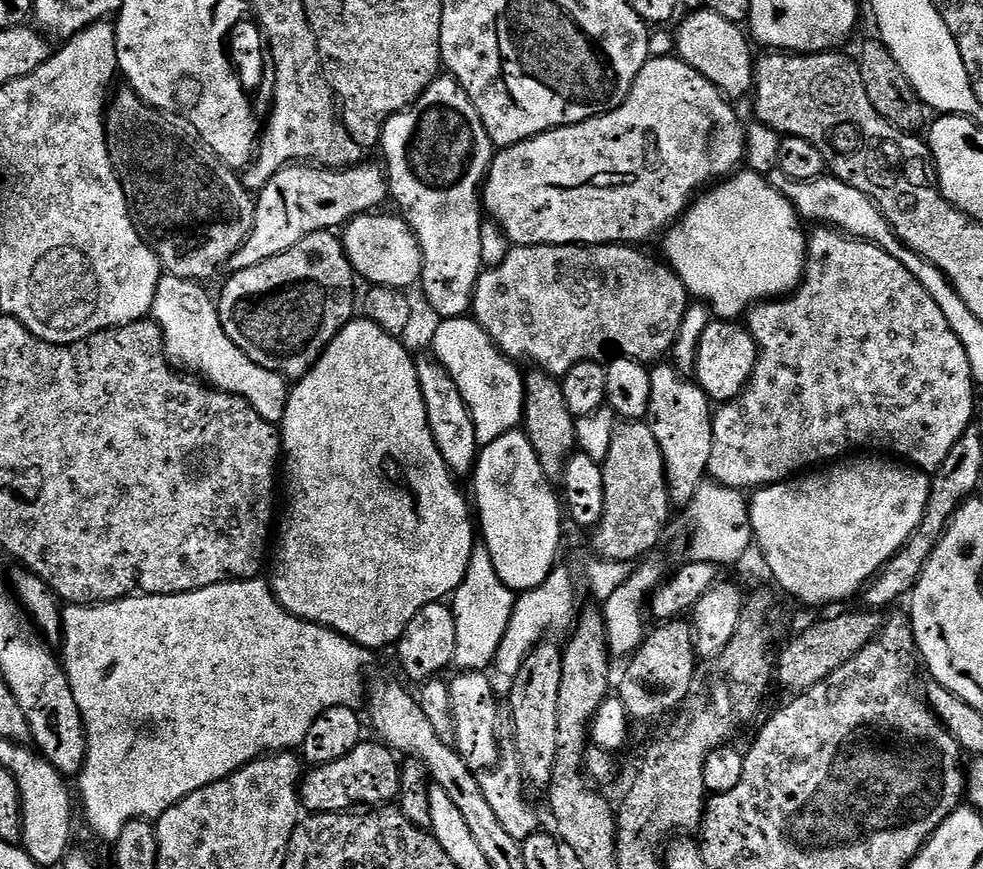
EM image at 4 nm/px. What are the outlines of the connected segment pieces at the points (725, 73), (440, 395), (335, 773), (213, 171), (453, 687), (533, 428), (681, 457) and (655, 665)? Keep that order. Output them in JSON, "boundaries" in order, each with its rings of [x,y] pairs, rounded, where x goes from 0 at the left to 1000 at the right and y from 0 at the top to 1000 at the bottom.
{"boundaries":[[[[711,13],[693,25],[692,33],[688,37],[687,63],[706,81],[710,81],[710,85],[718,89],[738,110],[748,113],[757,110],[760,106],[762,109],[767,101],[767,63],[760,55],[763,46],[758,33],[734,21],[734,16]]],[[[442,412],[434,413],[423,414],[423,429],[429,458],[433,463],[433,481],[439,503],[460,547],[465,550],[479,549],[484,537],[486,521],[490,516],[484,504],[484,488],[470,458],[470,449],[466,449],[466,440],[462,440],[462,435],[458,435],[456,427]]],[[[367,854],[360,863],[356,863],[356,868],[352,868],[340,877],[332,877],[331,879],[314,883],[308,890],[304,904],[305,924],[308,933],[313,937],[352,934],[361,931],[363,928],[391,928],[396,923],[402,922],[407,914],[408,876],[405,873],[404,867],[400,865],[394,856],[390,854],[381,855]]],[[[123,100],[122,107],[113,112],[108,124],[108,151],[110,154],[110,171],[114,190],[117,191],[122,205],[122,213],[126,215],[126,222],[130,229],[130,242],[134,245],[134,255],[142,265],[142,270],[146,277],[155,284],[156,292],[163,299],[163,307],[170,316],[189,320],[200,325],[212,325],[212,321],[219,315],[220,308],[224,308],[233,303],[237,292],[248,281],[248,276],[256,267],[258,251],[260,250],[260,232],[257,222],[249,216],[248,208],[237,194],[231,193],[219,177],[214,174],[209,166],[203,162],[202,157],[194,147],[188,145],[182,137],[174,132],[160,129],[153,123],[139,106],[133,101]]],[[[469,772],[457,784],[459,817],[462,819],[463,862],[480,888],[489,890],[504,883],[509,873],[509,861],[505,849],[508,804],[491,772]]],[[[541,426],[533,433],[533,481],[531,496],[537,503],[539,513],[543,513],[543,522],[547,522],[547,532],[560,555],[573,549],[574,537],[586,514],[587,480],[580,476],[580,467],[576,467],[576,458],[572,455],[570,437],[557,432],[552,426]]],[[[671,417],[661,427],[661,467],[657,487],[673,518],[680,572],[689,586],[699,586],[710,559],[717,556],[724,517],[725,461],[707,436],[692,428],[682,417]]],[[[689,711],[672,717],[664,727],[662,724],[638,761],[639,770],[631,783],[629,800],[640,825],[644,830],[667,829],[687,815],[689,818],[700,801],[709,763],[708,734],[699,712]]]]}

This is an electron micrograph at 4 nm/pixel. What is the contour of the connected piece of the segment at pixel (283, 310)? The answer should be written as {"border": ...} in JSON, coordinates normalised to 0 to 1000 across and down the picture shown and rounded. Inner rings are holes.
{"border":[[[338,265],[320,267],[314,272],[308,272],[303,280],[299,283],[295,283],[295,288],[291,288],[279,297],[271,297],[271,301],[262,301],[262,306],[254,306],[250,311],[236,313],[233,319],[233,322],[228,327],[228,333],[224,336],[224,341],[222,336],[222,358],[224,360],[224,374],[226,375],[226,380],[230,380],[234,394],[238,394],[238,398],[245,400],[250,407],[250,412],[262,417],[262,421],[267,421],[276,428],[285,429],[285,432],[294,440],[306,437],[306,435],[316,426],[318,419],[326,413],[327,405],[334,399],[334,396],[339,389],[352,376],[355,368],[359,367],[364,359],[364,336],[362,341],[364,319],[362,314],[358,312],[357,301],[354,300],[349,275]]]}

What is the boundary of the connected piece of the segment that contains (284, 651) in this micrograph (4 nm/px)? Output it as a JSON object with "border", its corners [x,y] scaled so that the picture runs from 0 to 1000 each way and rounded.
{"border":[[[261,665],[259,667],[237,667],[230,672],[210,674],[205,679],[186,681],[185,684],[177,684],[176,686],[148,686],[145,684],[139,684],[130,686],[126,690],[117,690],[111,695],[69,697],[66,699],[63,704],[63,738],[64,736],[65,755],[63,754],[63,763],[65,765],[65,774],[69,777],[71,794],[75,794],[75,808],[79,808],[79,817],[83,824],[85,845],[87,847],[87,870],[84,881],[81,883],[79,894],[79,901],[81,901],[81,921],[85,924],[85,939],[90,942],[91,951],[94,952],[104,965],[110,967],[110,969],[116,969],[120,964],[120,960],[124,960],[124,951],[128,951],[128,946],[132,946],[133,944],[158,945],[159,940],[165,938],[169,932],[173,932],[173,928],[177,928],[185,918],[189,918],[193,914],[197,914],[201,909],[205,909],[210,904],[214,904],[218,900],[222,900],[226,895],[238,891],[246,881],[250,881],[256,875],[262,875],[266,870],[280,868],[282,865],[304,862],[306,857],[308,857],[311,845],[315,841],[315,835],[319,835],[319,826],[323,826],[323,822],[328,822],[334,815],[350,810],[354,815],[365,816],[372,801],[370,772],[373,771],[374,763],[377,762],[379,755],[379,751],[375,749],[375,747],[370,746],[367,741],[361,741],[359,736],[354,736],[338,723],[329,723],[327,718],[317,718],[313,713],[308,713],[299,707],[295,707],[281,692],[281,685],[277,682],[274,669],[269,665]]]}

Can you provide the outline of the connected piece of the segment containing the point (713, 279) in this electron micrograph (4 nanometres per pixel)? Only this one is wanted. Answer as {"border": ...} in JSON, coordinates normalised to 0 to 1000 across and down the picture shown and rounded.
{"border":[[[753,196],[711,222],[704,234],[701,235],[700,243],[692,250],[689,257],[685,258],[683,262],[674,268],[673,277],[675,276],[677,295],[674,295],[674,298],[698,329],[701,342],[707,343],[713,350],[720,351],[724,357],[725,365],[742,371],[749,371],[760,360],[766,350],[797,343],[809,337],[810,333],[814,330],[814,323],[818,321],[818,301],[822,297],[820,262],[818,267],[817,260],[819,261],[816,257],[816,250],[811,244],[809,237],[796,222],[787,219],[787,214],[781,211],[776,201],[764,196]]]}

